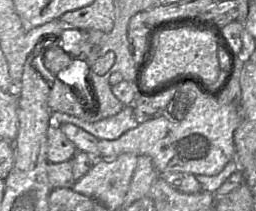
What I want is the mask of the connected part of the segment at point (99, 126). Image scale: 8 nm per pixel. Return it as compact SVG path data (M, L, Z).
M125 106L118 114L96 122L88 122L61 112L53 112L50 116L50 126L59 127L64 123L74 124L92 134L98 140L117 139L128 130L139 125L131 106Z

